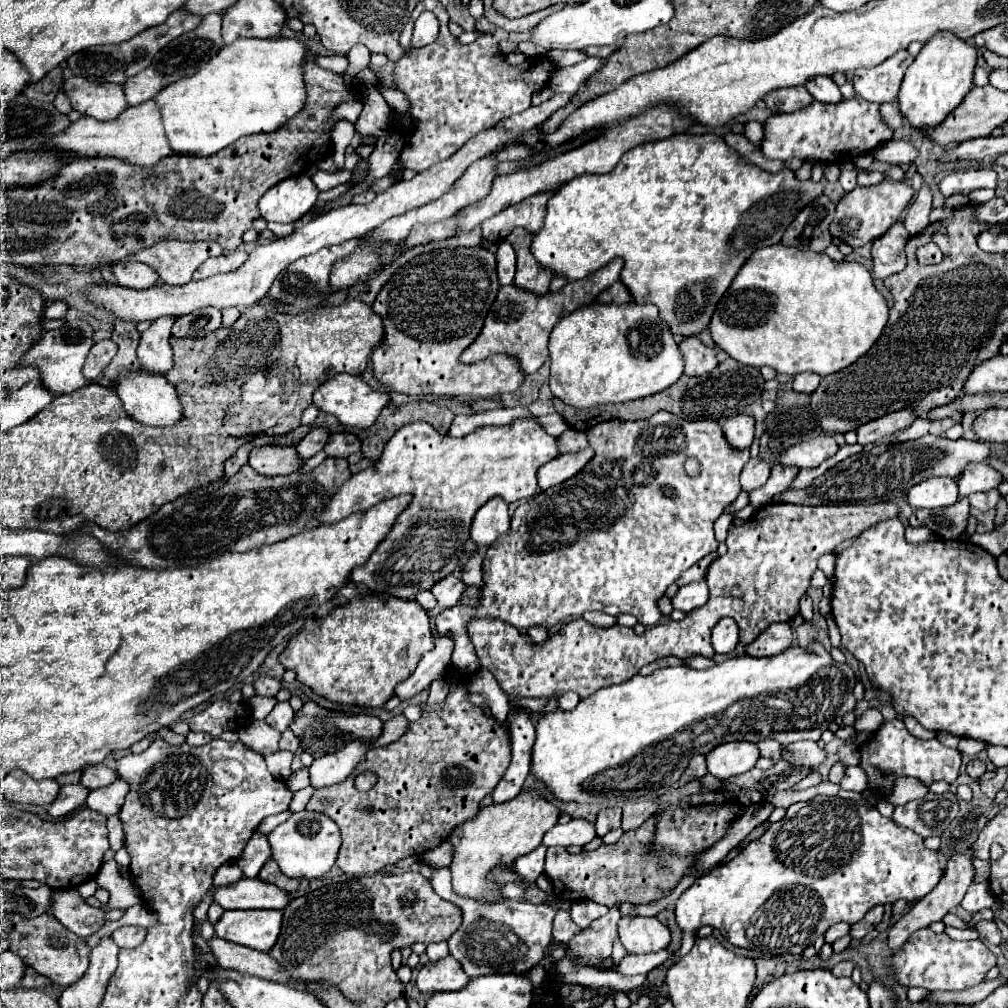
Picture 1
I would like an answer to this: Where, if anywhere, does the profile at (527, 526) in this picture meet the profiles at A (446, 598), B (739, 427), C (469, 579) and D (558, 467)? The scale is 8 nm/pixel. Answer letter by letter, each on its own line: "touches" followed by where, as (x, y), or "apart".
A: touches (453, 606)
B: touches (729, 442)
C: touches (481, 572)
D: touches (576, 473)

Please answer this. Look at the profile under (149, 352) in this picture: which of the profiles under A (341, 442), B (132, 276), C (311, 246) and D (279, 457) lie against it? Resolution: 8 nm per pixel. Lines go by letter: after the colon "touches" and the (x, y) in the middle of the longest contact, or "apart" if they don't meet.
A: apart
B: apart
C: touches (166, 316)
D: apart

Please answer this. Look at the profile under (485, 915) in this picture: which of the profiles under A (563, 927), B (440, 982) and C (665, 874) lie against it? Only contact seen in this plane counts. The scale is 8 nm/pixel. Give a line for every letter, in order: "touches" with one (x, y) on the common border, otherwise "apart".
A: touches (553, 920)
B: touches (461, 966)
C: touches (564, 898)

